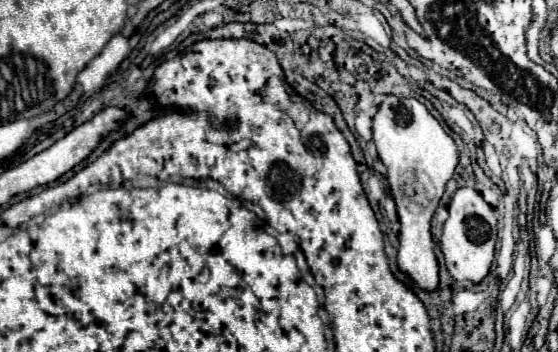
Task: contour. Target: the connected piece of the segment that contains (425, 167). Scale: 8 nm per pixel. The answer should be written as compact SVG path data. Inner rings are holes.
M386 96L374 116L374 144L382 164L388 170L390 194L398 208L400 220L400 248L398 268L408 274L422 290L434 292L440 284L438 260L434 254L434 240L430 234L430 220L442 200L446 182L458 166L456 142L444 132L440 122L416 98Z

